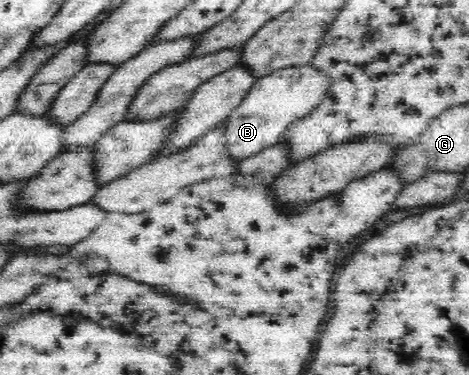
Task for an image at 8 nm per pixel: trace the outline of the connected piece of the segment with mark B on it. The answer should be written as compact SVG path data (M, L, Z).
M311 64L282 68L263 75L223 123L225 153L241 160L277 144L291 124L305 118L321 104L329 86L331 77Z

